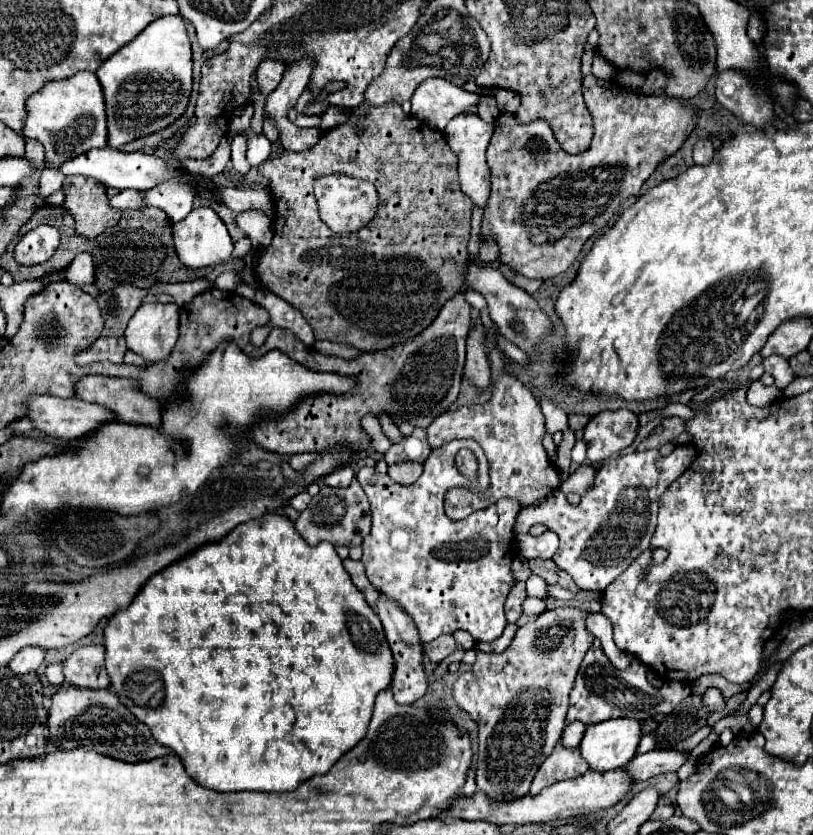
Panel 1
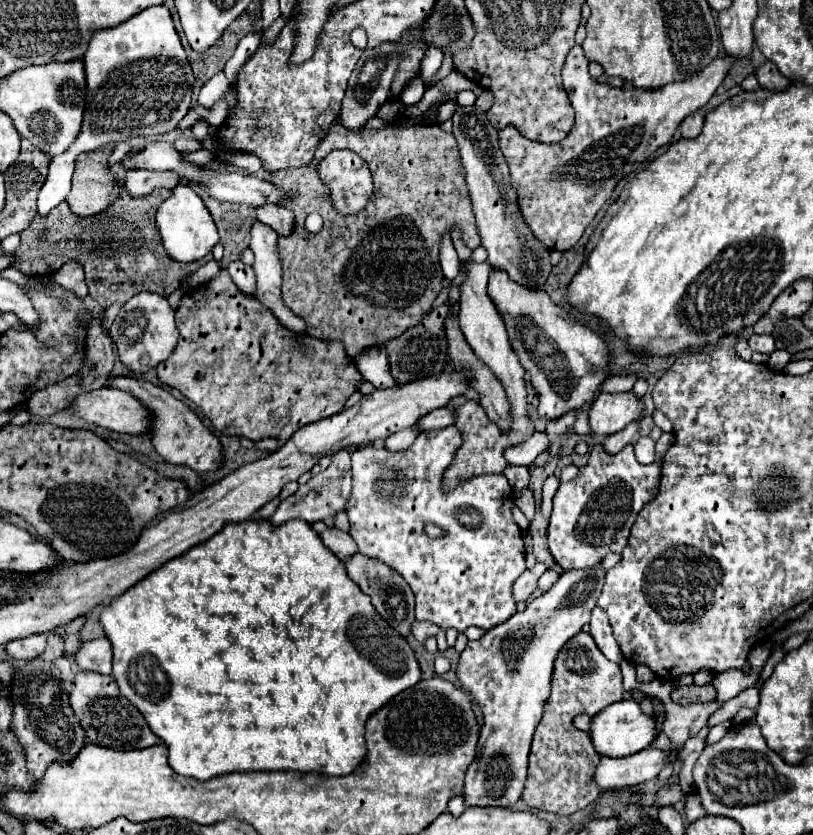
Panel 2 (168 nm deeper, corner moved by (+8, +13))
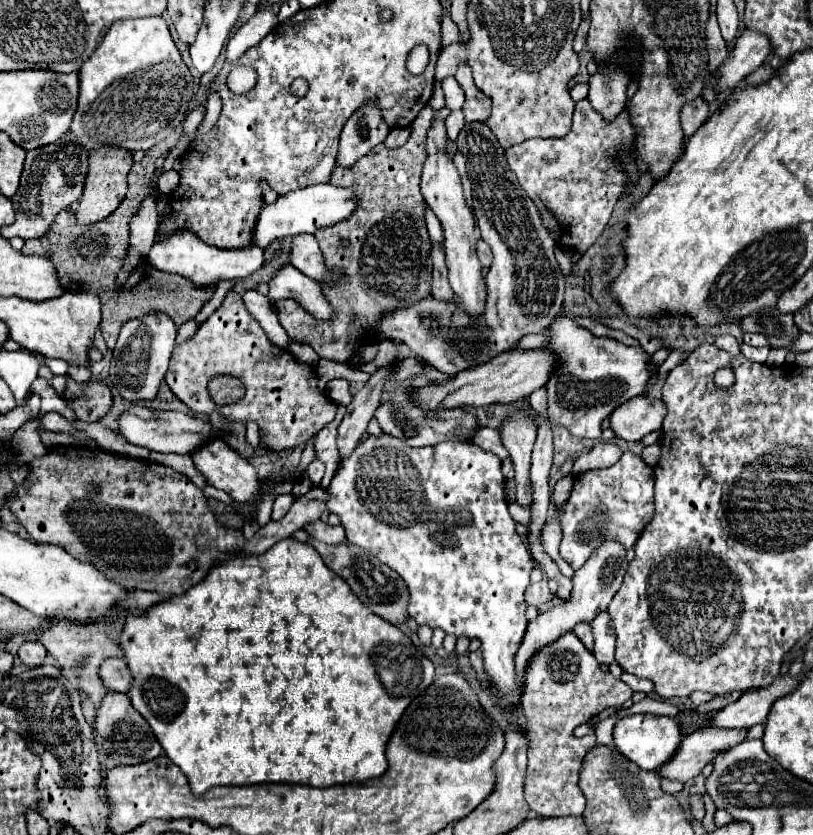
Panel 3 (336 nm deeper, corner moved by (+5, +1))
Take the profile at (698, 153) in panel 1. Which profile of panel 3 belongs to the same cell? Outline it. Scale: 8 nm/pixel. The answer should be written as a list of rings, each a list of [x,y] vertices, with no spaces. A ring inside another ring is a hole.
[[[698,96],[698,100],[692,100],[688,104],[682,106],[680,110],[680,118],[682,118],[682,130],[688,136],[692,136],[708,118],[708,104],[702,96]]]

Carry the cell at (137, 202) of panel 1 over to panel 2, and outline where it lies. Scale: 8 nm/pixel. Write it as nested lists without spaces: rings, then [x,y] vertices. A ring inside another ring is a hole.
[[[135,170],[135,172],[127,172],[125,180],[123,180],[123,188],[131,194],[131,196],[145,196],[151,190],[159,190],[159,188],[169,188],[173,190],[179,184],[179,176],[173,172],[149,172],[149,170]]]

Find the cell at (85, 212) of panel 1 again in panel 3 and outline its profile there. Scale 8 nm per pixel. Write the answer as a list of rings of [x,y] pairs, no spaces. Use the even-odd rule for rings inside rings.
[[[108,146],[98,148],[96,152],[90,152],[90,168],[86,176],[86,186],[84,186],[84,194],[78,202],[78,212],[76,212],[76,220],[80,224],[100,222],[120,206],[128,188],[126,176],[132,168],[132,154],[134,152],[128,152],[128,148],[108,148]]]

